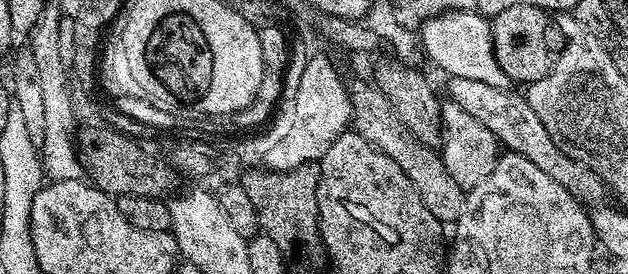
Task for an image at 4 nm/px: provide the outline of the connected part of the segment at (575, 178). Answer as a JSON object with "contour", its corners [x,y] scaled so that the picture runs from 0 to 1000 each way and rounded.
{"contour":[[[720,281],[715,299],[713,358],[731,380],[756,442],[764,442],[791,504],[793,526],[812,555],[839,573],[846,602],[858,602],[871,646],[890,661],[903,693],[927,730],[939,726],[944,748],[955,745],[962,712],[967,712],[963,664],[944,624],[933,624],[924,595],[917,595],[909,573],[903,573],[877,515],[877,493],[871,471],[865,471],[865,442],[852,427],[852,398],[846,398],[841,358],[834,343],[822,347],[817,325],[804,328],[772,310],[766,296],[747,296],[739,281]]]}

